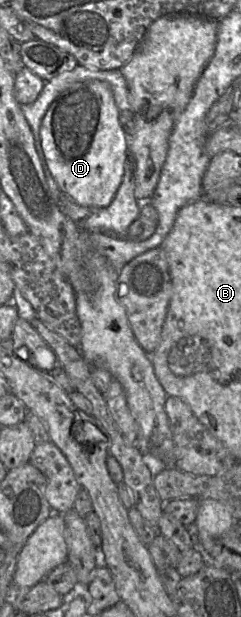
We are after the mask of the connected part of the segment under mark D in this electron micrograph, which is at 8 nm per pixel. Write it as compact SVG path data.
M99 80L77 82L64 90L43 118L40 136L48 167L60 189L81 206L104 208L111 204L129 160L129 138L124 133L112 89Z

